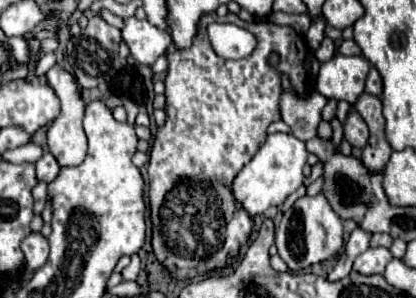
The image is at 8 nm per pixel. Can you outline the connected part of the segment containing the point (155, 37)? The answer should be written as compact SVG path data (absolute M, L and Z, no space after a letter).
M129 17L121 29L121 37L129 47L129 53L143 65L153 65L155 59L167 53L171 45L171 35L163 29L157 29L147 19Z

